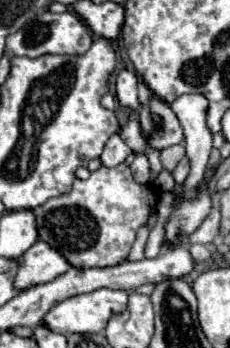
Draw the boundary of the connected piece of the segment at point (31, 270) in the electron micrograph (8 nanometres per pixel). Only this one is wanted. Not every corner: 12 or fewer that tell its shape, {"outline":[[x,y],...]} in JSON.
{"outline":[[38,240],[20,260],[16,288],[50,282],[68,260]]}

